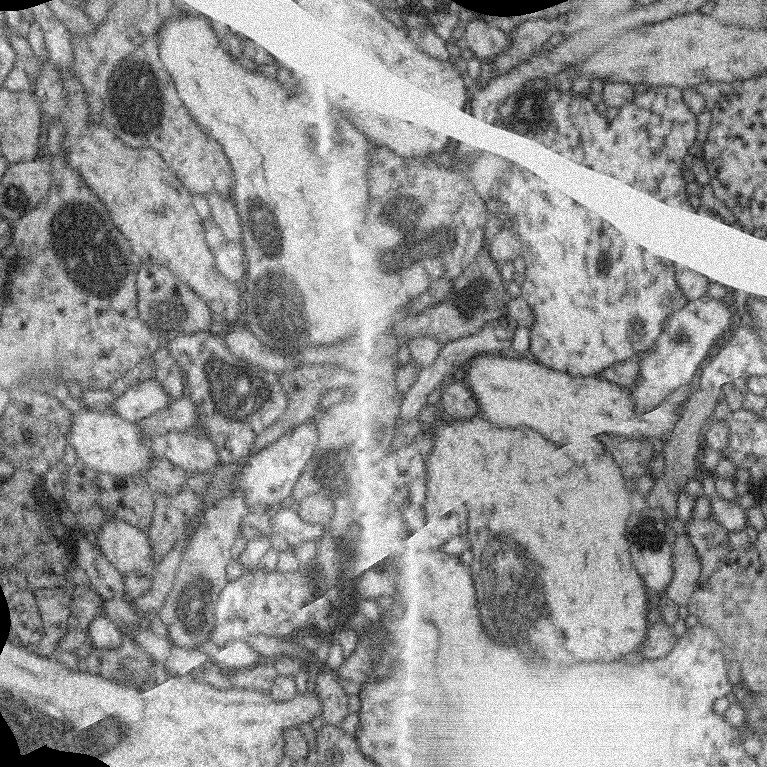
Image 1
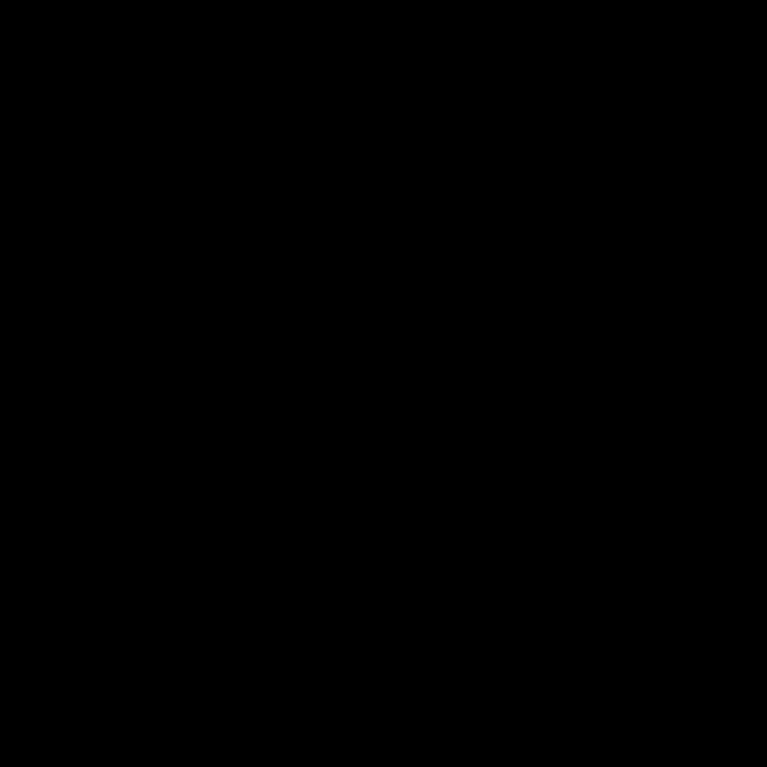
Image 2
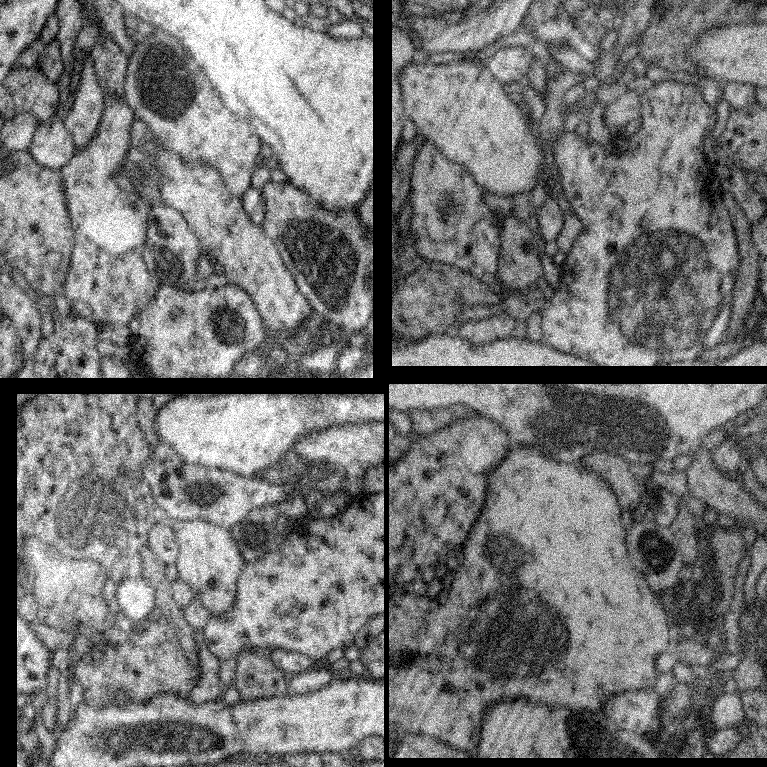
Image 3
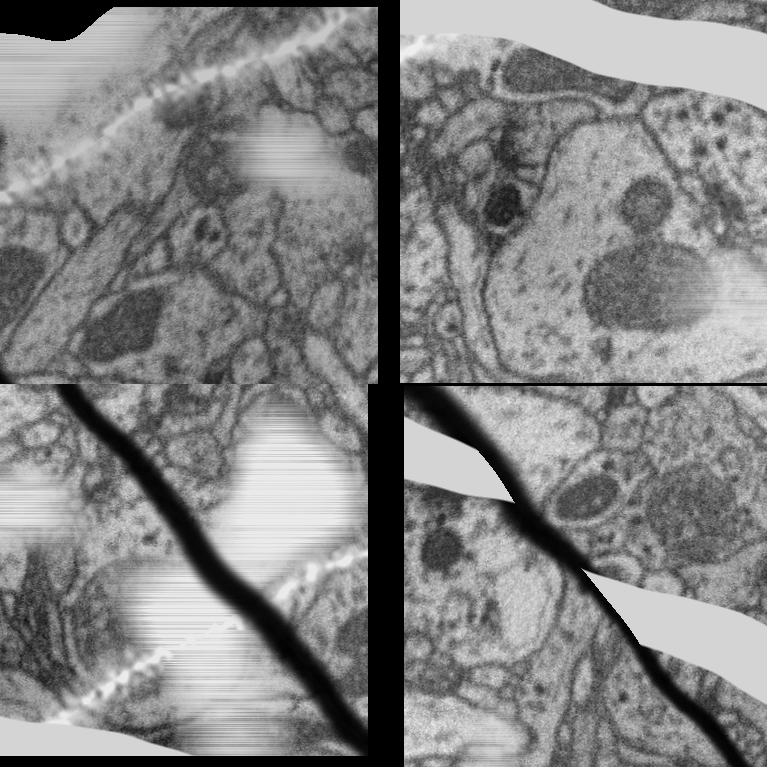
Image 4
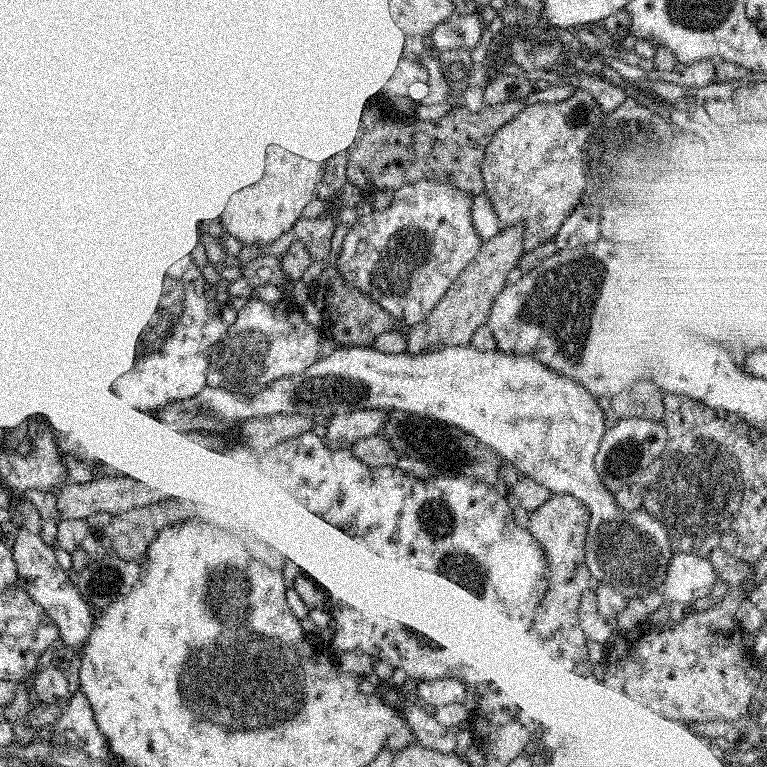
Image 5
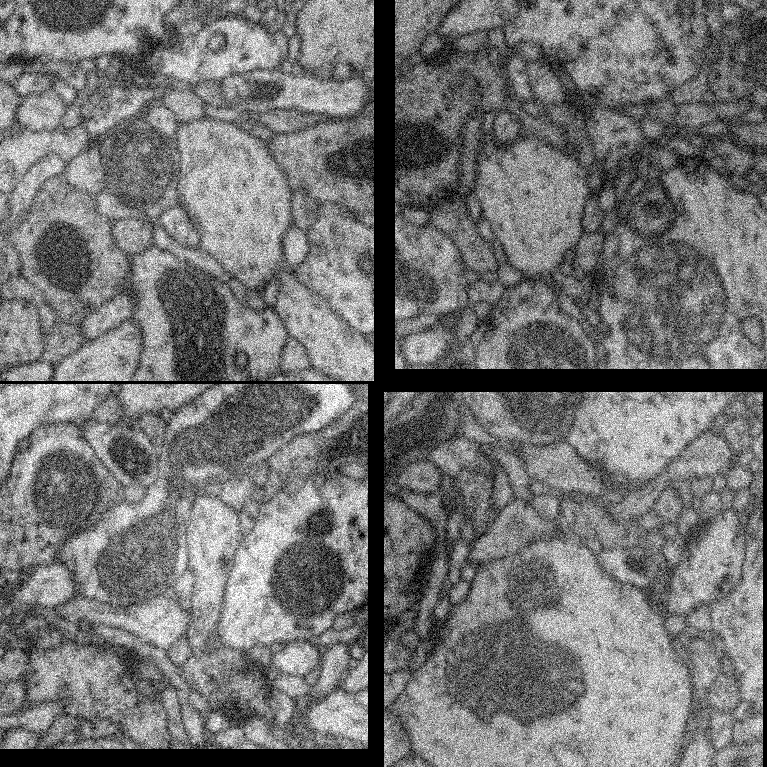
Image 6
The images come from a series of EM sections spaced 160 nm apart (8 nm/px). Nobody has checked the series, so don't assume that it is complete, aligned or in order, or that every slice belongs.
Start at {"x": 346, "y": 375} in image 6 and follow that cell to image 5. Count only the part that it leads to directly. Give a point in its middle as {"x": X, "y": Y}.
{"x": 464, "y": 306}

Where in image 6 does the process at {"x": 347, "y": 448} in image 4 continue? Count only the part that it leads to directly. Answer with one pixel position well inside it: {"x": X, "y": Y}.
{"x": 315, "y": 96}

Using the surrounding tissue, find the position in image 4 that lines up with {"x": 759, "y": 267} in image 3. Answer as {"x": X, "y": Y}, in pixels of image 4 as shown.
{"x": 42, "y": 601}

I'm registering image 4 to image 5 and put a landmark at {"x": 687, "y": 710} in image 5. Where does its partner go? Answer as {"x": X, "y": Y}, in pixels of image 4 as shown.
{"x": 685, "y": 761}

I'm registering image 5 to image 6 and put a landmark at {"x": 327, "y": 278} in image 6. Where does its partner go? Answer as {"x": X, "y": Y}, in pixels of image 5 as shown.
{"x": 440, "y": 264}

